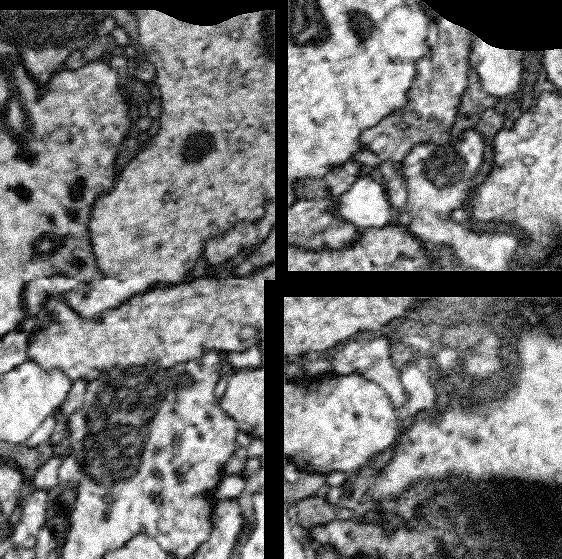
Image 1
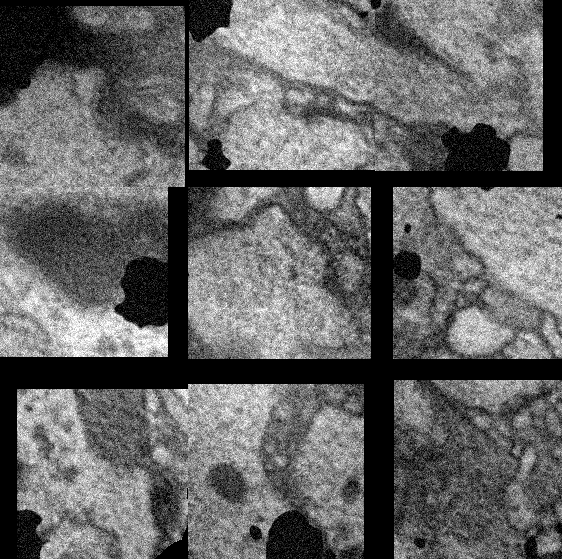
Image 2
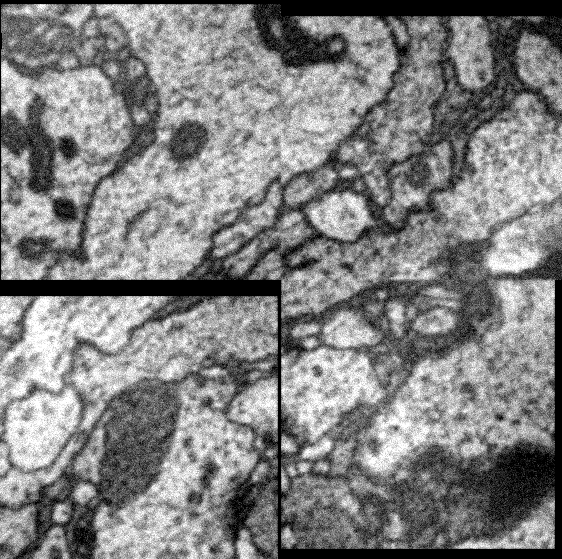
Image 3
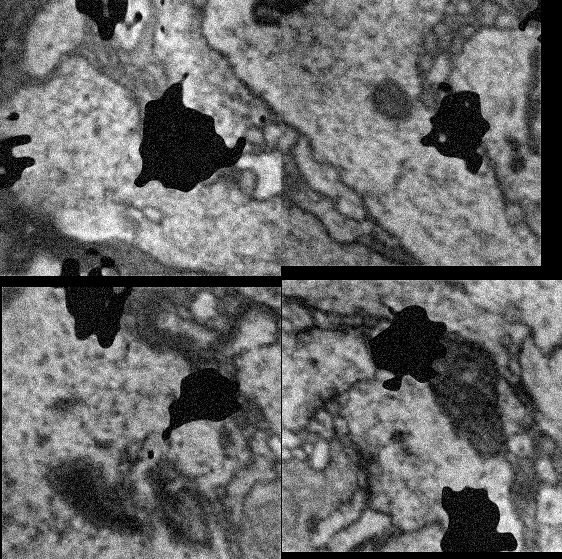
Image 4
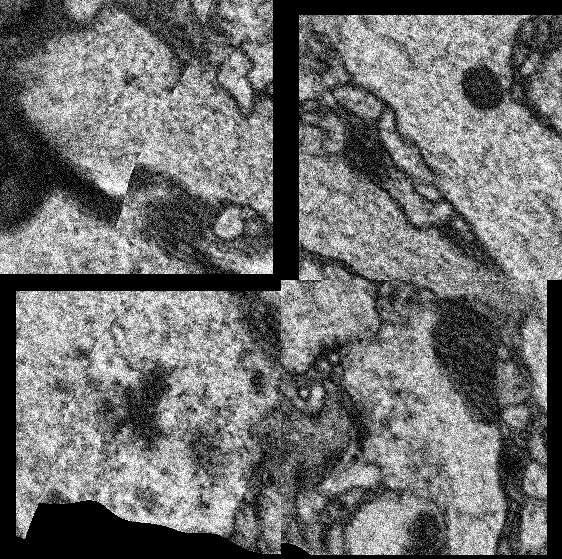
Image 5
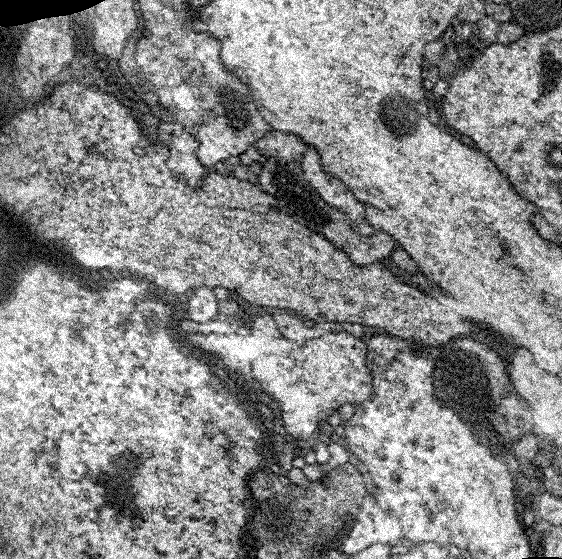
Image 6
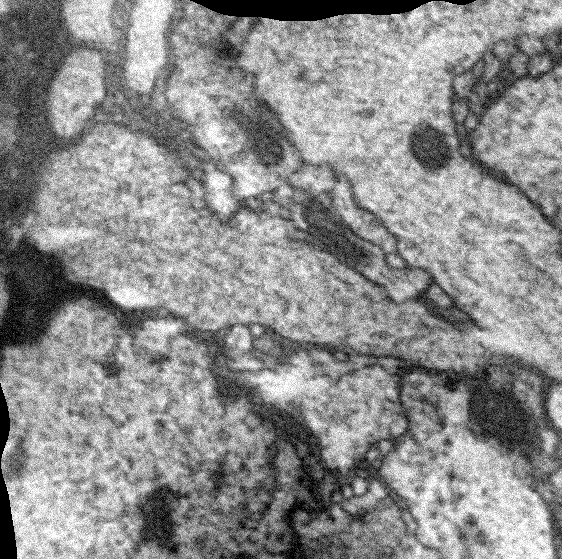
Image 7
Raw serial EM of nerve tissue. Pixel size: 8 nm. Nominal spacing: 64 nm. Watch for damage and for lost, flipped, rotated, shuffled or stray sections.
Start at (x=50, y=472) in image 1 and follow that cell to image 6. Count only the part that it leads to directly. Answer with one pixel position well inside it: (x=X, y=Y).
(x=555, y=483)

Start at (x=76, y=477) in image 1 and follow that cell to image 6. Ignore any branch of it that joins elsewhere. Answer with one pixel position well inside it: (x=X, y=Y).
(x=527, y=448)

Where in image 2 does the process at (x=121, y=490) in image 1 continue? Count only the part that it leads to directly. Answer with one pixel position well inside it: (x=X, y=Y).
(x=76, y=427)

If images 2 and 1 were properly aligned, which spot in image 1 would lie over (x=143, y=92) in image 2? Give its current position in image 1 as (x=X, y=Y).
(x=469, y=352)

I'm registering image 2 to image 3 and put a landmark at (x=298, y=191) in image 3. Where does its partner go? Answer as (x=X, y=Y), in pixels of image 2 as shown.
(x=522, y=309)

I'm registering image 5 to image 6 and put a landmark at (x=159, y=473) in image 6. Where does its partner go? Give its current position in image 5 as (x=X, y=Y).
(x=184, y=397)

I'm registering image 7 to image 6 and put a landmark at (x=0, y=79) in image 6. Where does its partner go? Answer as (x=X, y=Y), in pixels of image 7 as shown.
(x=31, y=119)

